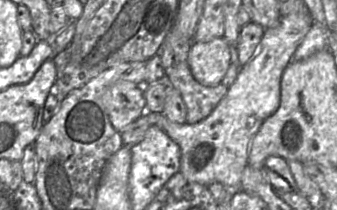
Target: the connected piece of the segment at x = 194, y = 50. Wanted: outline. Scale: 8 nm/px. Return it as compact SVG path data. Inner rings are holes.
M215 38L208 42L192 40L188 63L192 75L202 85L220 84L231 62L231 47L224 38Z

